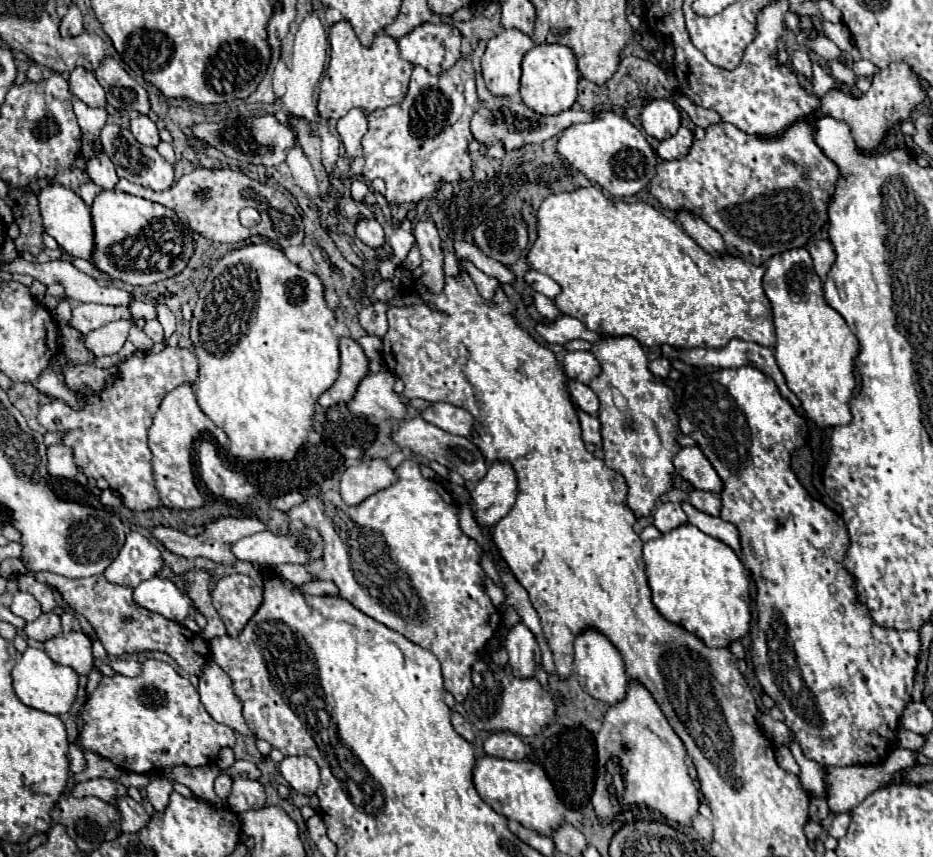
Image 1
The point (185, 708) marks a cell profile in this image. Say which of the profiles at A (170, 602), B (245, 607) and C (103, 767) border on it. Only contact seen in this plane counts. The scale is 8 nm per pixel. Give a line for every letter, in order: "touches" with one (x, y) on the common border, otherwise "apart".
A: apart
B: apart
C: touches (103, 757)

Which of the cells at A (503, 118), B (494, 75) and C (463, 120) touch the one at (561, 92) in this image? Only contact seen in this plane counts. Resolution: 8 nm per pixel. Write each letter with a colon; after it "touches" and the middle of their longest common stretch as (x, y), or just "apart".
A: touches (542, 113)
B: touches (520, 70)
C: apart

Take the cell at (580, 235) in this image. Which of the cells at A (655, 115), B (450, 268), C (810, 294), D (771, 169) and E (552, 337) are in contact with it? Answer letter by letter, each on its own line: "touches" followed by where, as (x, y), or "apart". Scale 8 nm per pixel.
A: apart
B: apart
C: touches (770, 305)
D: touches (744, 259)
E: touches (582, 323)

